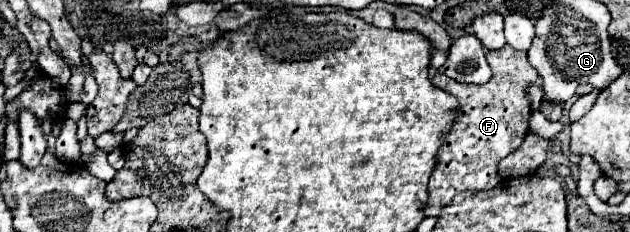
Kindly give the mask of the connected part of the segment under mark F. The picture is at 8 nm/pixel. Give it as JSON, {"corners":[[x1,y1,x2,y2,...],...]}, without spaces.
{"corners":[[508,44,500,50,490,50,486,58,492,68,492,78,486,84,456,82,442,72,432,78,432,84,456,96,460,106,430,174,428,216,438,216,460,192,478,192,496,186,502,180,498,174,498,162,512,150,518,150,528,134,530,104,526,102,524,88,538,80,536,70,530,66,526,52,514,50]]}

